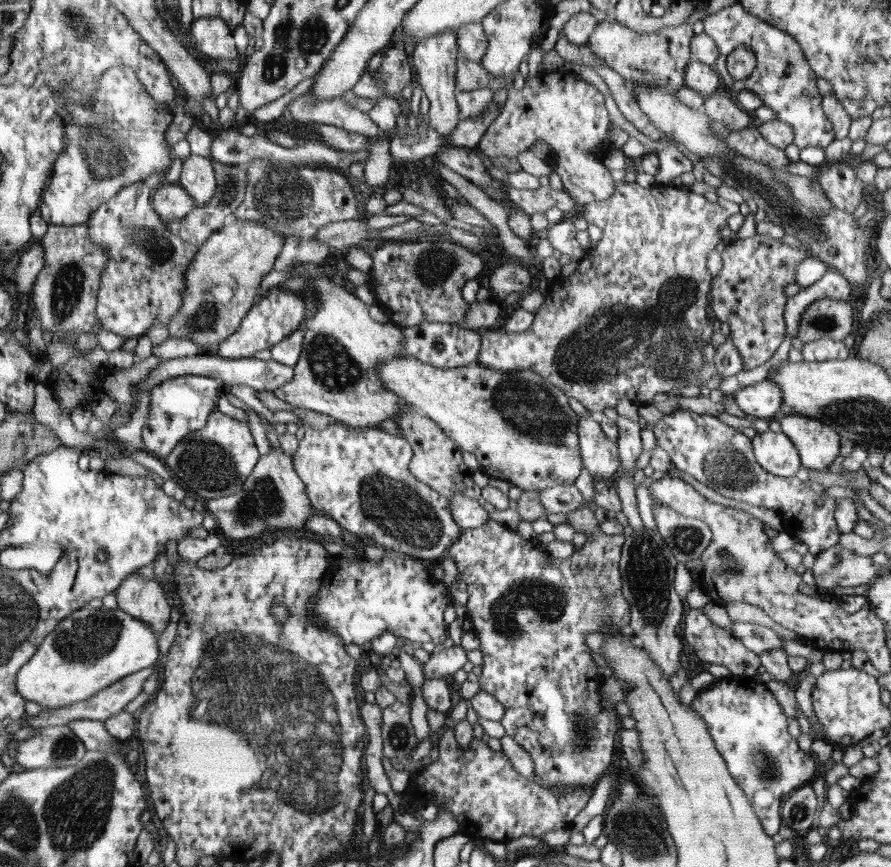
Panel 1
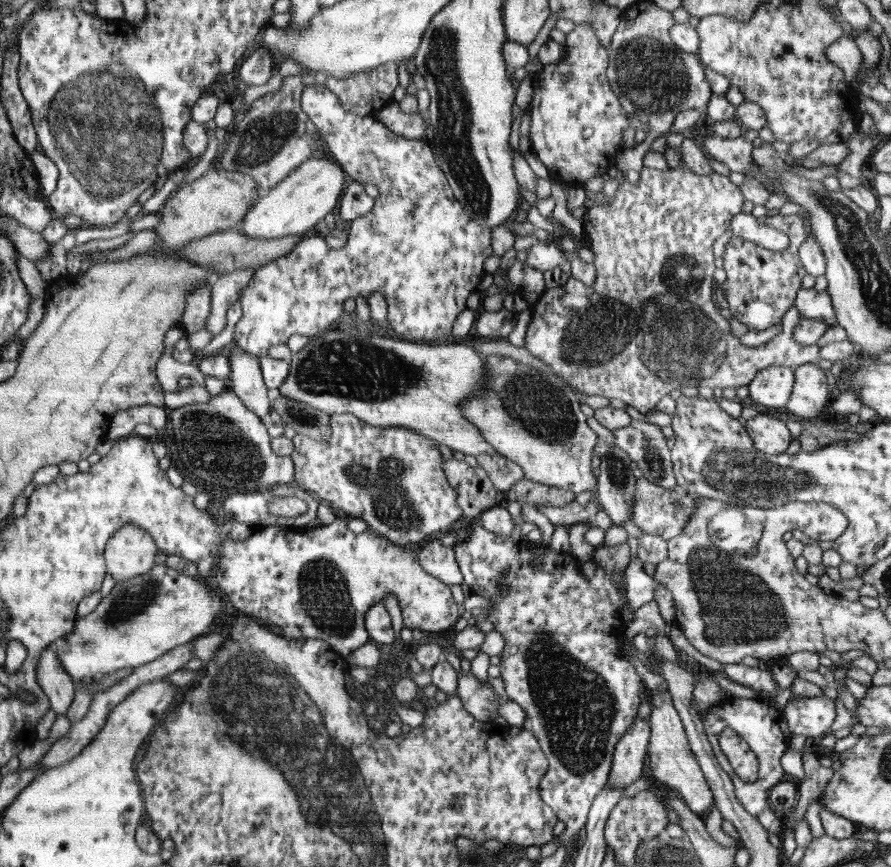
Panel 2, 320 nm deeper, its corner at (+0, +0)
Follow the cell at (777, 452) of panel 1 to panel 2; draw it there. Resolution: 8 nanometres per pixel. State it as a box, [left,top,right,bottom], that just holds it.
[745,414,793,455]

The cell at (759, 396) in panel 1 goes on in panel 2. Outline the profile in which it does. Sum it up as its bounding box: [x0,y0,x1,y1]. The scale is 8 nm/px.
[748,366,795,409]

